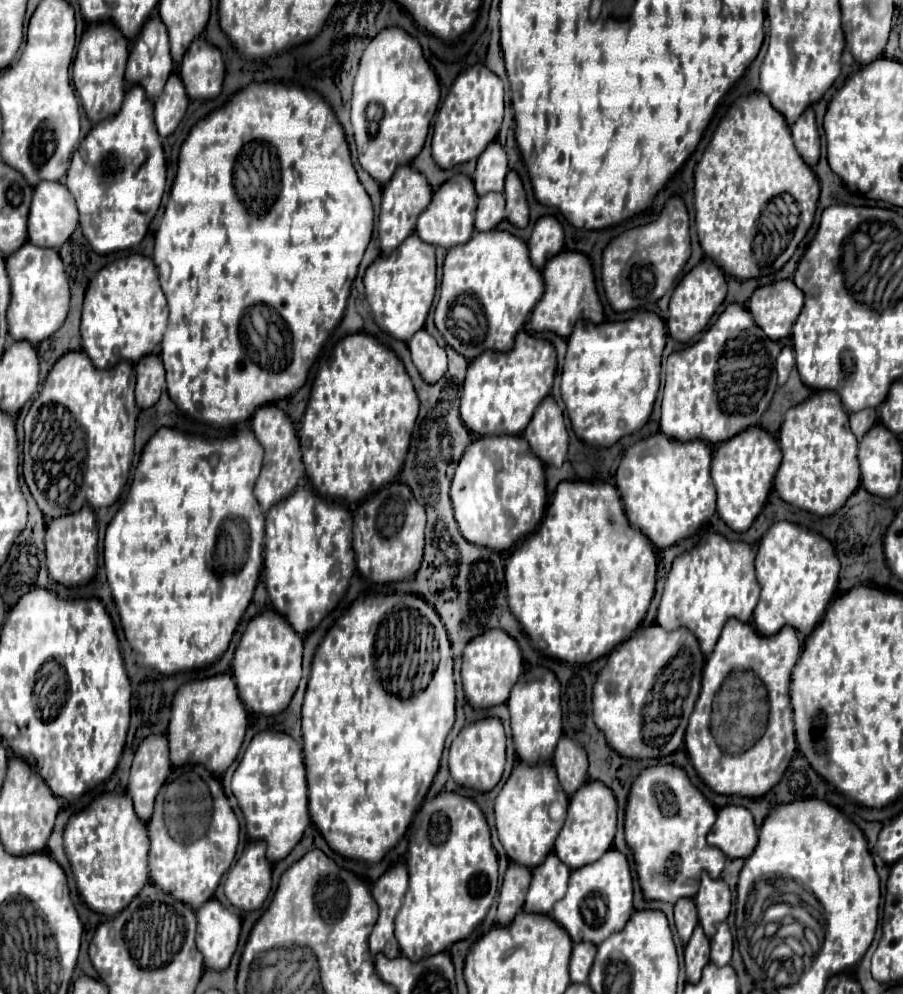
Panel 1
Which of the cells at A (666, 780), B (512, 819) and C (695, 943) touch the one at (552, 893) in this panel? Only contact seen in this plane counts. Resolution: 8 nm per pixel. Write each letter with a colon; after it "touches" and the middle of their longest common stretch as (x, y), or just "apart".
A: apart
B: touches (543, 859)
C: apart

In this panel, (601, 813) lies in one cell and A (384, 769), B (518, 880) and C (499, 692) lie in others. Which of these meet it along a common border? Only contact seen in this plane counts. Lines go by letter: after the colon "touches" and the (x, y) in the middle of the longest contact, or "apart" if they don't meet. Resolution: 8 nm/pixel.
A: apart
B: apart
C: apart

